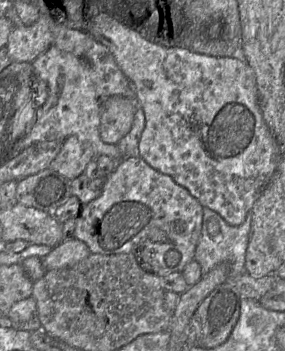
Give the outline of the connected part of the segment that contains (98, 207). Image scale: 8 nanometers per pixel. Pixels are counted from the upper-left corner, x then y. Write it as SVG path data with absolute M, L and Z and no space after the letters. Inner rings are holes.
M140 156L130 157L121 160L116 169L108 175L101 195L81 208L77 216L74 238L87 244L91 254L133 253L144 270L163 277L173 272L182 272L194 259L201 236L202 221L203 206L186 188L177 184L170 176L152 168ZM152 228L162 230L166 241L152 242L149 239Z

